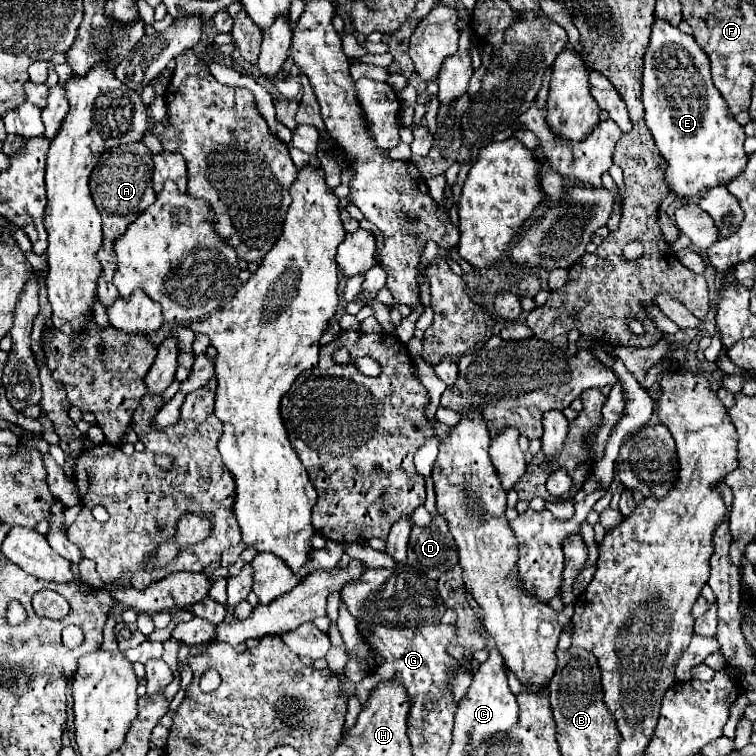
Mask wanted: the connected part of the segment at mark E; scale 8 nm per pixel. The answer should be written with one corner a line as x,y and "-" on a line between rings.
656,21
652,25
650,45
644,55
642,85
642,101
646,111
644,119
660,155
668,163
664,181
670,193
680,199
690,199
716,185
728,185
728,181
734,181
744,171
744,165
748,161
748,153
744,151
744,129
734,121
734,115
728,111
726,101
714,87
710,77
710,59
692,35
682,33
678,27
672,27
666,21

